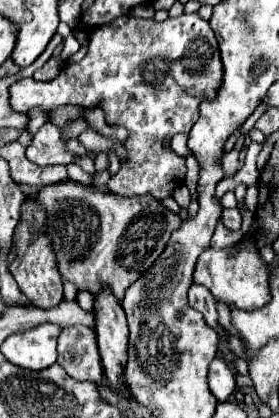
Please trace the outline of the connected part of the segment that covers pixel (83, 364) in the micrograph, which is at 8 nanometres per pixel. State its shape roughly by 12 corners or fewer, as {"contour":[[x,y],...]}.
{"contour":[[62,329],[58,363],[76,381],[102,383],[96,333]]}

